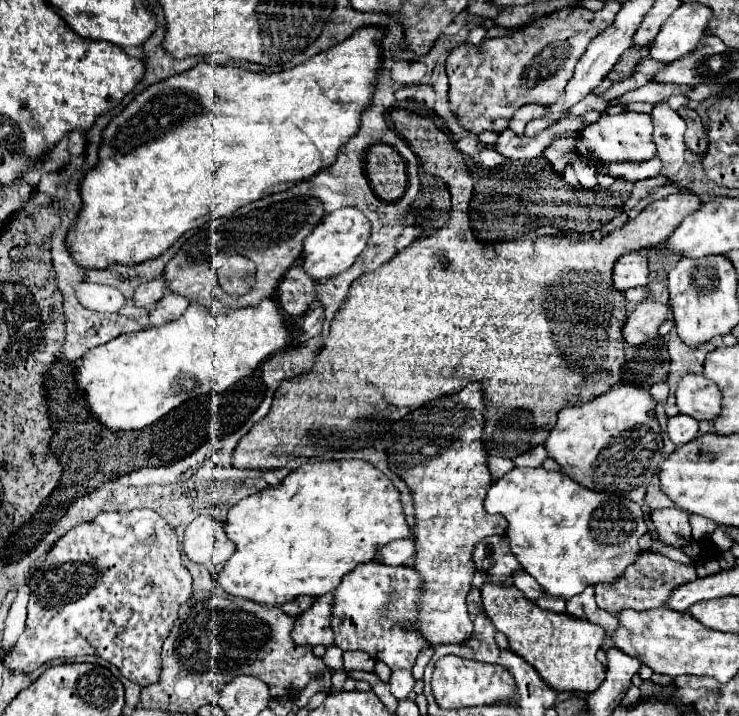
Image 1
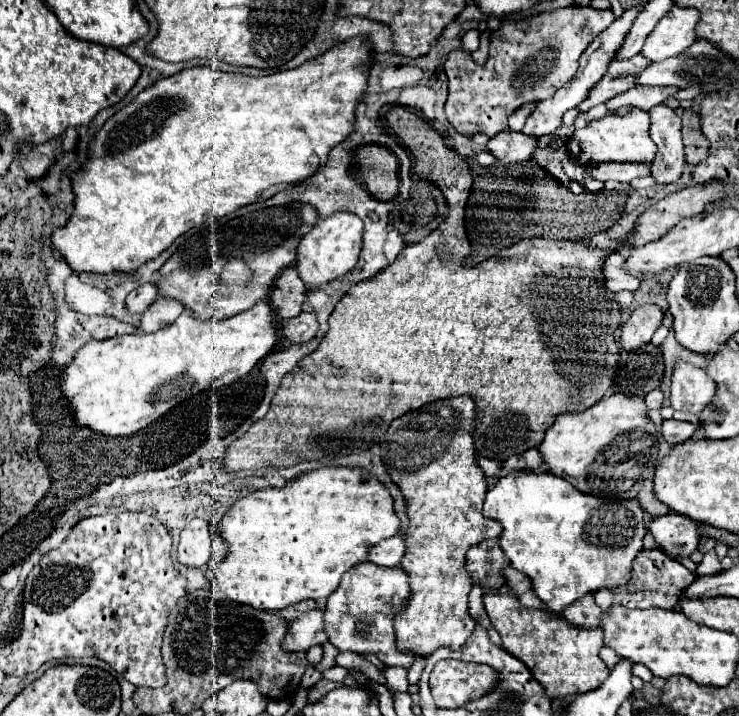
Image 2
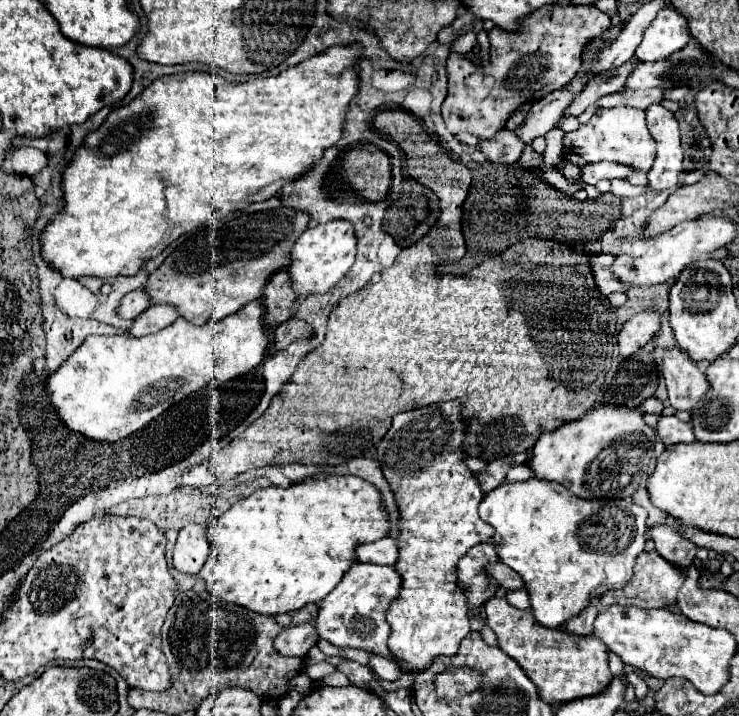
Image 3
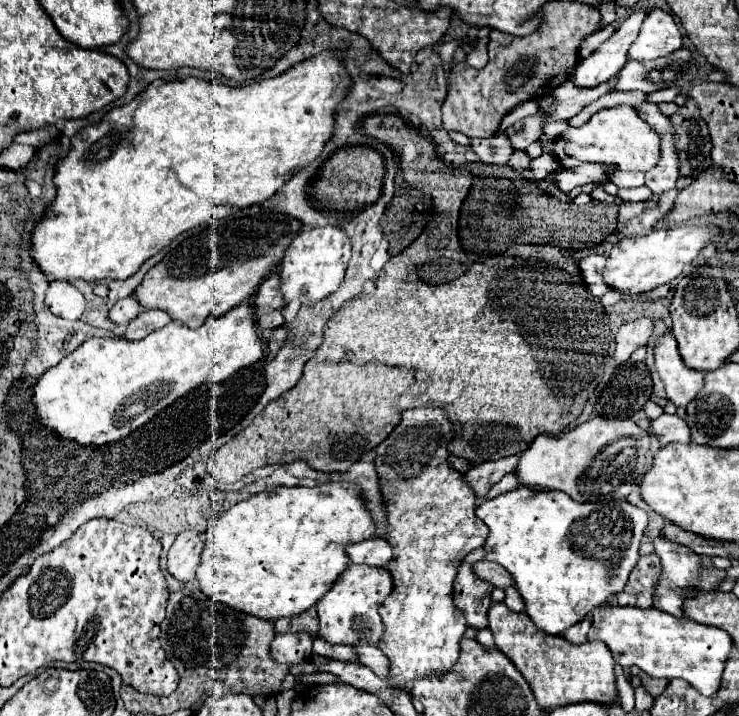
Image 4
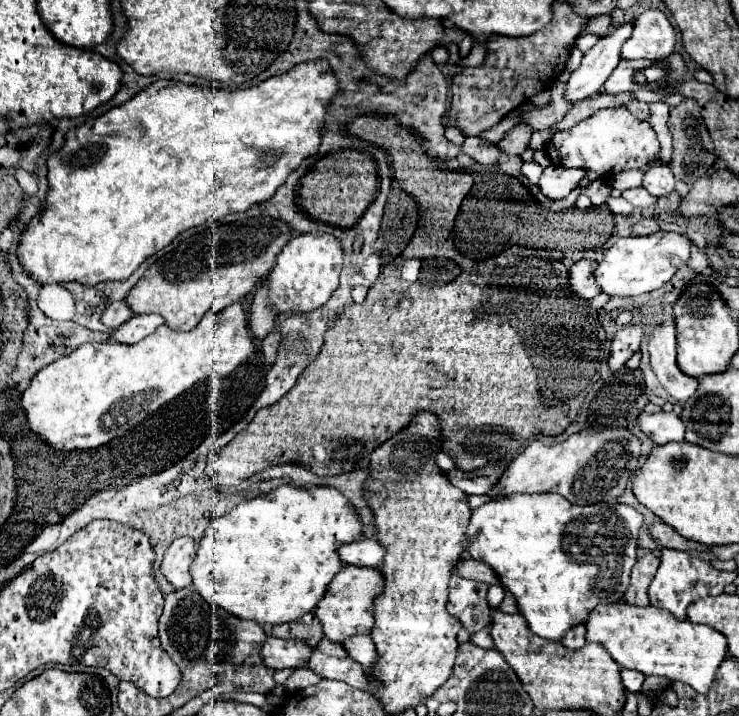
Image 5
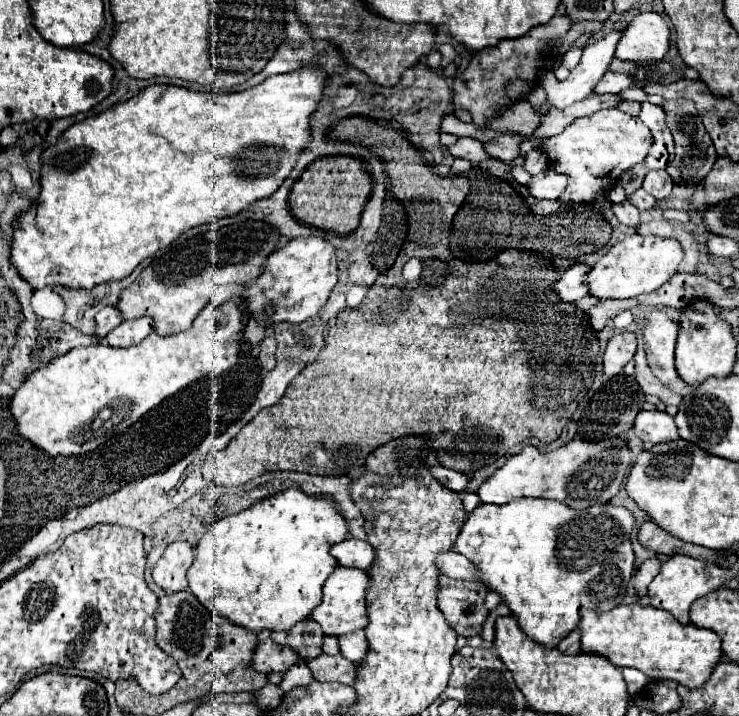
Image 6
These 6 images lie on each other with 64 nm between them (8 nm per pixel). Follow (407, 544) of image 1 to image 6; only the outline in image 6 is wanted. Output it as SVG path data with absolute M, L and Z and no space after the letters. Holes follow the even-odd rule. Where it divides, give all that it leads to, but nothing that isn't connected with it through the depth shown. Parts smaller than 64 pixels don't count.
M346 538L330 548L330 554L336 558L340 566L350 566L350 568L360 568L368 570L370 562L374 560L374 550L370 550L370 544L366 540L354 540Z

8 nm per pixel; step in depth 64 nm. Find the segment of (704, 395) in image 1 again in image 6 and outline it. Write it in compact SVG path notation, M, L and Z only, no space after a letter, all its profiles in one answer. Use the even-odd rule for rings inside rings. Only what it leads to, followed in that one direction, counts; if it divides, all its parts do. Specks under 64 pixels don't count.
M652 310L646 314L646 326L642 328L642 334L652 372L670 390L682 394L690 386L686 386L686 382L682 382L682 378L678 378L678 372L674 370L674 348L676 348L678 328L680 328L678 322L674 322L668 314Z

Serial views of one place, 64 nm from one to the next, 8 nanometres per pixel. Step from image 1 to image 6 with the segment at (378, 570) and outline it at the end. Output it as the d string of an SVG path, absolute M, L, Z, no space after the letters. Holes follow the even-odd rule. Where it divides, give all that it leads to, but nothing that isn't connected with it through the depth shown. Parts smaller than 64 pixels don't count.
M338 566L338 570L334 570L326 584L322 586L322 602L320 606L312 612L312 620L318 622L324 630L324 634L332 634L332 636L340 636L352 630L364 630L368 626L368 614L366 614L366 586L370 584L370 578L366 572L362 570L354 570L354 568L342 568Z

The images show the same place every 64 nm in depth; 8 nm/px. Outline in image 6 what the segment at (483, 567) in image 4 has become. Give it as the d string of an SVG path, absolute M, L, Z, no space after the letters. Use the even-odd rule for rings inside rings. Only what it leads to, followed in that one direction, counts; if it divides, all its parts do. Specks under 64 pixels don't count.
M452 550L438 554L434 564L440 574L450 576L450 578L476 580L476 576L478 576L478 570L474 570L474 566L470 566L470 562L466 562L466 558L458 556L458 552L452 552Z

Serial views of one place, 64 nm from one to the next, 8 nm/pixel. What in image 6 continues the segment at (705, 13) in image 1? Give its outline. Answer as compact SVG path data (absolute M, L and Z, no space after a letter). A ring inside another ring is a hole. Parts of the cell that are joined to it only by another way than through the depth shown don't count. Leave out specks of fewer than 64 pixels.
M656 12L638 14L616 46L618 60L630 62L660 62L670 48L670 30L664 18Z

